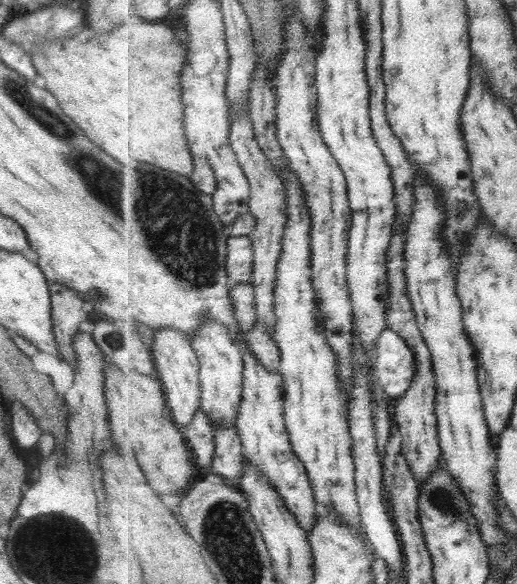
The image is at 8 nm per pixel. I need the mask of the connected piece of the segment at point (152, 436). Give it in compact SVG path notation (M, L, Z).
M106 362L103 368L104 378L104 398L105 407L108 413L107 419L110 423L110 433L112 433L112 441L118 445L118 451L122 453L122 449L128 453L132 453L140 467L144 469L152 489L158 495L168 495L174 491L183 491L186 485L190 483L192 477L192 459L190 459L190 449L186 447L184 436L180 433L180 427L176 427L174 421L170 421L166 417L166 397L162 391L162 384L158 376L141 374L136 371L120 371L116 366Z

